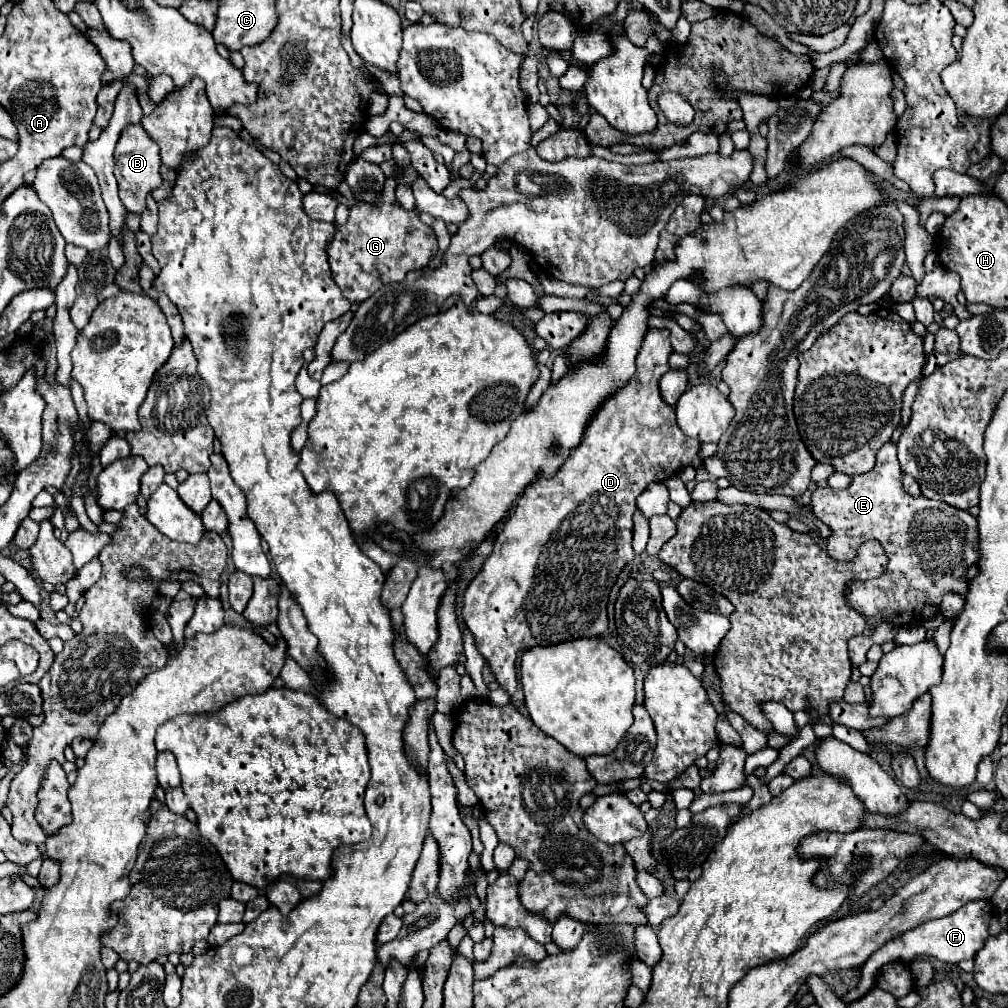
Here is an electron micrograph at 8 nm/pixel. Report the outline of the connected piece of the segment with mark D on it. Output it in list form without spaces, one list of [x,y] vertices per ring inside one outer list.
[[[649,329],[641,353],[637,355],[637,373],[625,389],[615,393],[595,413],[587,425],[585,437],[577,449],[551,479],[537,479],[519,497],[515,509],[495,539],[495,549],[481,571],[465,589],[461,601],[461,619],[475,637],[475,647],[493,671],[495,681],[509,697],[517,691],[515,659],[520,651],[537,645],[555,645],[581,637],[597,637],[607,631],[607,599],[621,569],[633,561],[633,513],[635,499],[653,481],[667,481],[679,467],[699,467],[699,441],[683,435],[677,427],[675,411],[659,395],[659,377],[669,369],[669,331]]]

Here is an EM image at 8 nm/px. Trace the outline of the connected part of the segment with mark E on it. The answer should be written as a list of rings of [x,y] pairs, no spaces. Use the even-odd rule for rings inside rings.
[[[887,443],[877,453],[875,469],[865,475],[853,477],[853,485],[847,489],[831,489],[817,487],[811,497],[813,513],[819,521],[823,521],[831,529],[831,537],[827,539],[827,553],[837,561],[851,561],[857,555],[857,549],[863,541],[877,539],[887,551],[889,563],[881,577],[855,581],[847,593],[847,601],[853,609],[857,609],[871,627],[877,627],[883,621],[895,625],[917,625],[921,621],[921,609],[927,603],[941,603],[941,597],[949,591],[965,595],[969,581],[965,579],[965,571],[969,565],[975,565],[979,559],[977,551],[977,519],[967,511],[955,509],[943,501],[927,499],[927,497],[911,497],[901,487],[901,473],[897,461],[895,443]]]

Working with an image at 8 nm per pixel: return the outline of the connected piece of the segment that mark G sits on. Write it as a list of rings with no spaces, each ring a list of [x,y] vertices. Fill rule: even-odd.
[[[389,177],[383,187],[383,201],[379,205],[371,203],[357,203],[349,209],[349,219],[345,225],[337,225],[335,235],[331,243],[327,245],[327,255],[329,255],[329,265],[333,271],[333,279],[343,291],[343,295],[351,303],[363,303],[369,299],[379,287],[395,281],[403,281],[409,271],[415,269],[425,269],[429,261],[439,253],[437,249],[437,239],[435,233],[429,225],[425,225],[415,211],[405,211],[397,199],[395,199],[395,177]]]

